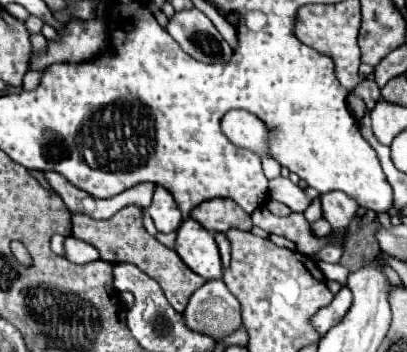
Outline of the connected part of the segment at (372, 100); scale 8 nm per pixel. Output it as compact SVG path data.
M367 77L350 94L361 97L366 103L367 108L372 111L380 97L380 89L372 78Z

